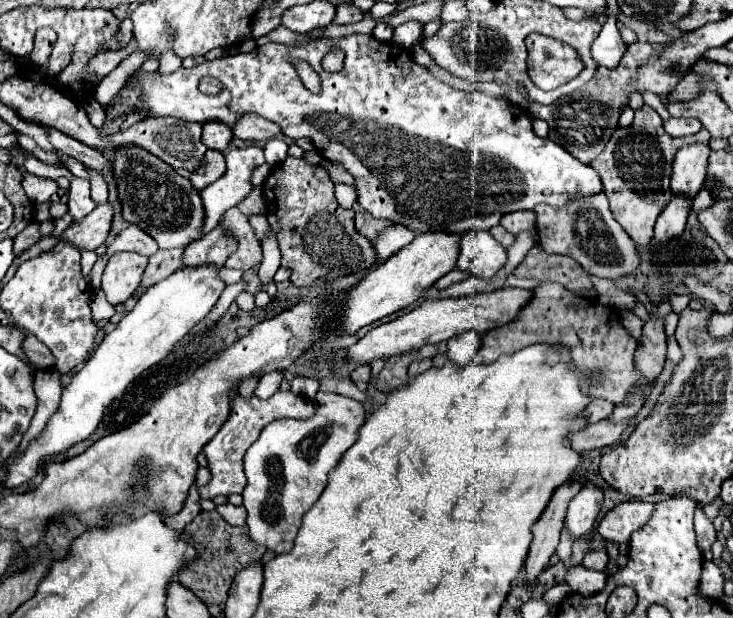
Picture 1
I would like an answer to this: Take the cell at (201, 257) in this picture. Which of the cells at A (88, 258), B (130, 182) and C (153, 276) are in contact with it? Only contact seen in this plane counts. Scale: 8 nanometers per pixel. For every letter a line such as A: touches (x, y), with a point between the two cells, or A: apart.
A: apart
B: touches (195, 240)
C: touches (182, 257)

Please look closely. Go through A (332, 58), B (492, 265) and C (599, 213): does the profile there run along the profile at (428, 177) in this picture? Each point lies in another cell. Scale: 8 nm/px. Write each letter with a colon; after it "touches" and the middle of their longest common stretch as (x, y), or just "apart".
A: touches (343, 61)
B: touches (476, 230)
C: touches (568, 201)

